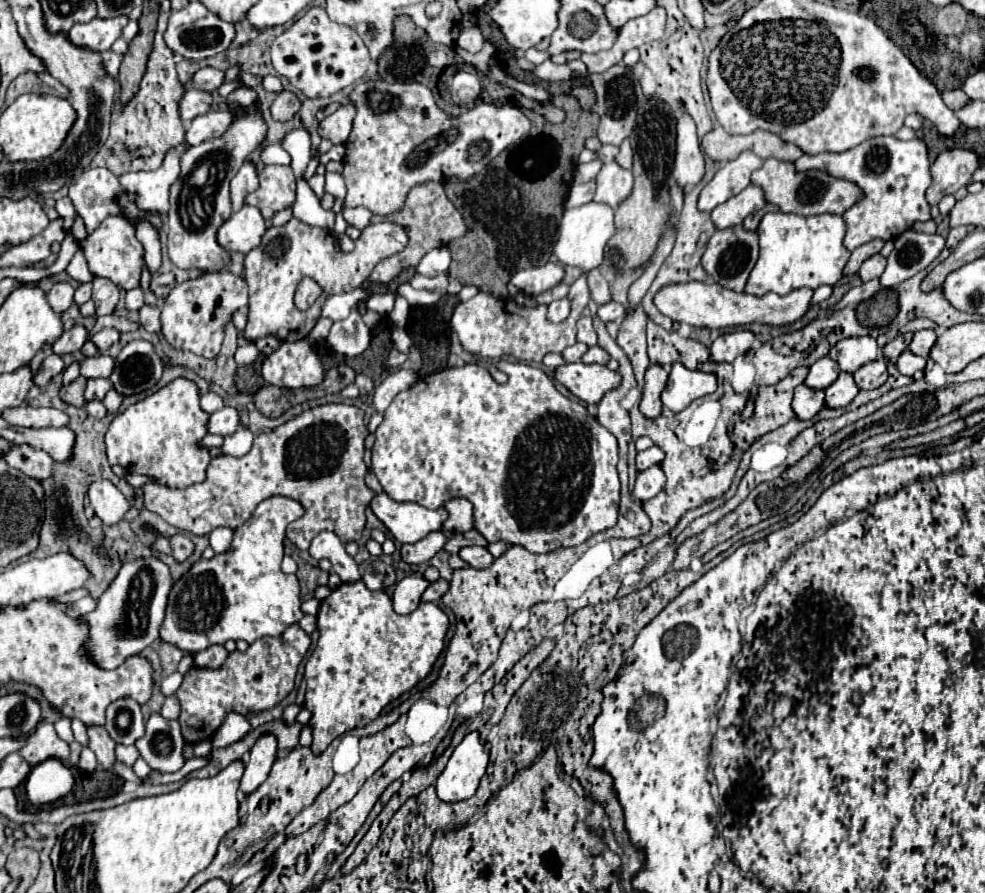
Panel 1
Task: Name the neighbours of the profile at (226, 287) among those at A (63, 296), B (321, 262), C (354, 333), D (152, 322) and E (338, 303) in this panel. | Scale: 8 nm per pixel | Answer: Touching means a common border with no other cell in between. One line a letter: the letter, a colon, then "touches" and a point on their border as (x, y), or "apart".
A: apart
B: touches (247, 290)
C: apart
D: touches (159, 316)
E: apart

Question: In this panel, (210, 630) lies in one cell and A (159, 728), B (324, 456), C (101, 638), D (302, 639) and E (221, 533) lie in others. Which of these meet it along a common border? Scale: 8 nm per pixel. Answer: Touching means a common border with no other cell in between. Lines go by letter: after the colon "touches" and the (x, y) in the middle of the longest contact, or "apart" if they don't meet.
A: apart
B: touches (289, 523)
C: touches (165, 612)
D: touches (277, 635)
E: touches (230, 546)

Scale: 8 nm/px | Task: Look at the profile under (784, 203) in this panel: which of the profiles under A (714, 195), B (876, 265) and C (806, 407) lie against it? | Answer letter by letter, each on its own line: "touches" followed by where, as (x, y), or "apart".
A: touches (754, 170)
B: apart
C: apart

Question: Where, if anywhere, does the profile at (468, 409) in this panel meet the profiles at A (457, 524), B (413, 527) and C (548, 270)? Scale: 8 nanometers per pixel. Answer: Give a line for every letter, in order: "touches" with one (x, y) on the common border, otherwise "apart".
A: touches (468, 501)
B: touches (402, 501)
C: apart

